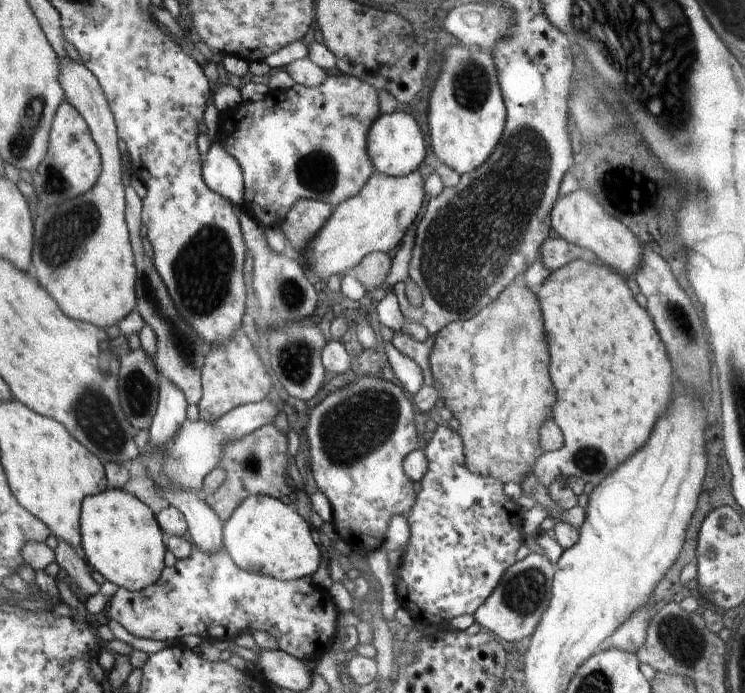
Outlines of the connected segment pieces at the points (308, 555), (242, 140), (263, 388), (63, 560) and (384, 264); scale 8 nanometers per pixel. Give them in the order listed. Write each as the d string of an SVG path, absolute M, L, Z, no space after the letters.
M268 495L249 496L223 524L222 544L242 570L295 581L314 574L322 562L320 548L310 535L312 527L294 505Z
M344 73L338 74L338 76L328 75L328 78L320 86L314 86L314 88L294 83L294 86L288 88L288 90L269 90L261 101L241 102L235 108L223 111L222 114L217 141L220 143L220 146L224 147L224 150L228 150L228 154L232 158L236 158L236 162L238 162L244 177L244 206L265 227L280 225L296 200L320 200L320 202L329 203L335 209L344 200L356 196L373 173L372 162L370 162L370 156L368 156L368 150L366 150L366 138L368 138L370 126L381 115L379 98L377 90L373 86L353 76L348 76Z
M241 328L226 346L212 346L202 366L202 396L198 401L199 418L212 422L222 414L246 403L261 401L272 390L272 373L267 367L261 350L254 347Z
M58 540L54 551L56 564L66 572L70 582L73 581L88 597L98 592L100 586L90 576L90 570L86 566L86 562L74 552L74 546L66 544L64 540Z
M368 253L368 256L364 257L354 268L360 286L364 286L364 290L368 294L370 292L379 293L382 284L384 284L384 280L390 274L392 264L393 260L388 253Z

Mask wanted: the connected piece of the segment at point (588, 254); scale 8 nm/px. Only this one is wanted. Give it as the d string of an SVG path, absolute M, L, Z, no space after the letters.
M554 235L544 240L544 244L540 246L540 252L538 252L538 258L551 271L558 270L574 260L604 264L604 262L600 262L600 258L596 258L596 254L591 250L580 248L580 246Z

